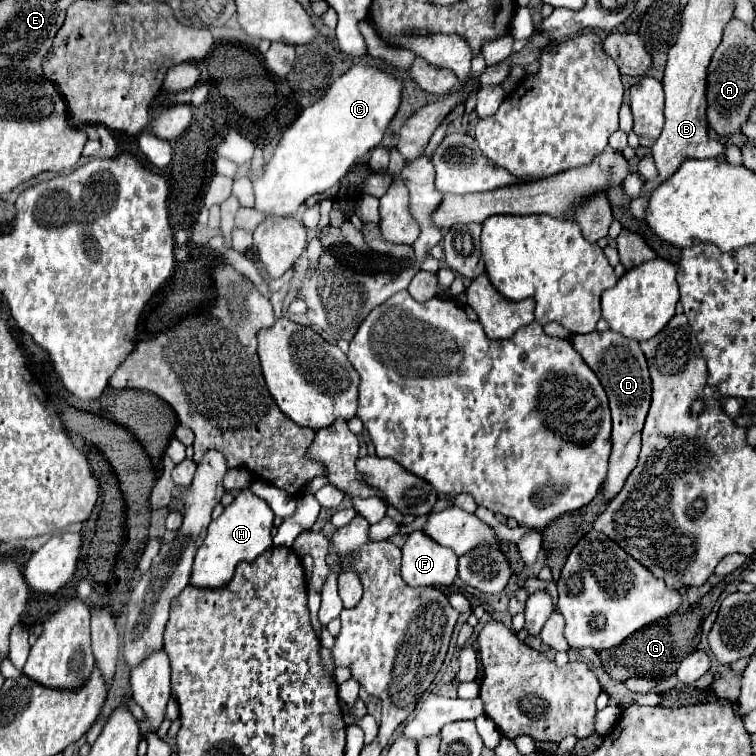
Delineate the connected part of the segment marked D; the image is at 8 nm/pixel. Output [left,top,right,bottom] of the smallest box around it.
[569,330,651,498]

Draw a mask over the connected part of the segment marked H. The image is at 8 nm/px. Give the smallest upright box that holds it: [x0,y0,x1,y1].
[191,488,275,588]

